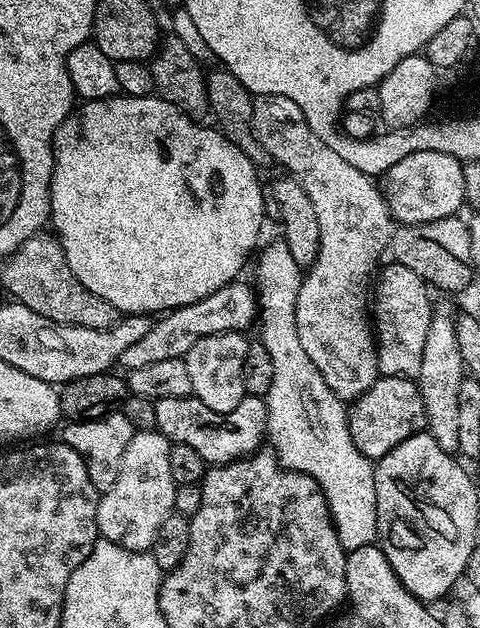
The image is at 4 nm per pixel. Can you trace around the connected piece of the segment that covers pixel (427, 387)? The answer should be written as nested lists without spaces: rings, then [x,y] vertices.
[[[433,307],[428,324],[428,340],[424,340],[424,356],[420,360],[420,372],[416,381],[420,396],[426,408],[428,432],[444,448],[444,452],[454,454],[460,451],[460,384],[464,377],[464,367],[460,354],[460,344],[456,344],[455,319],[444,307]]]

